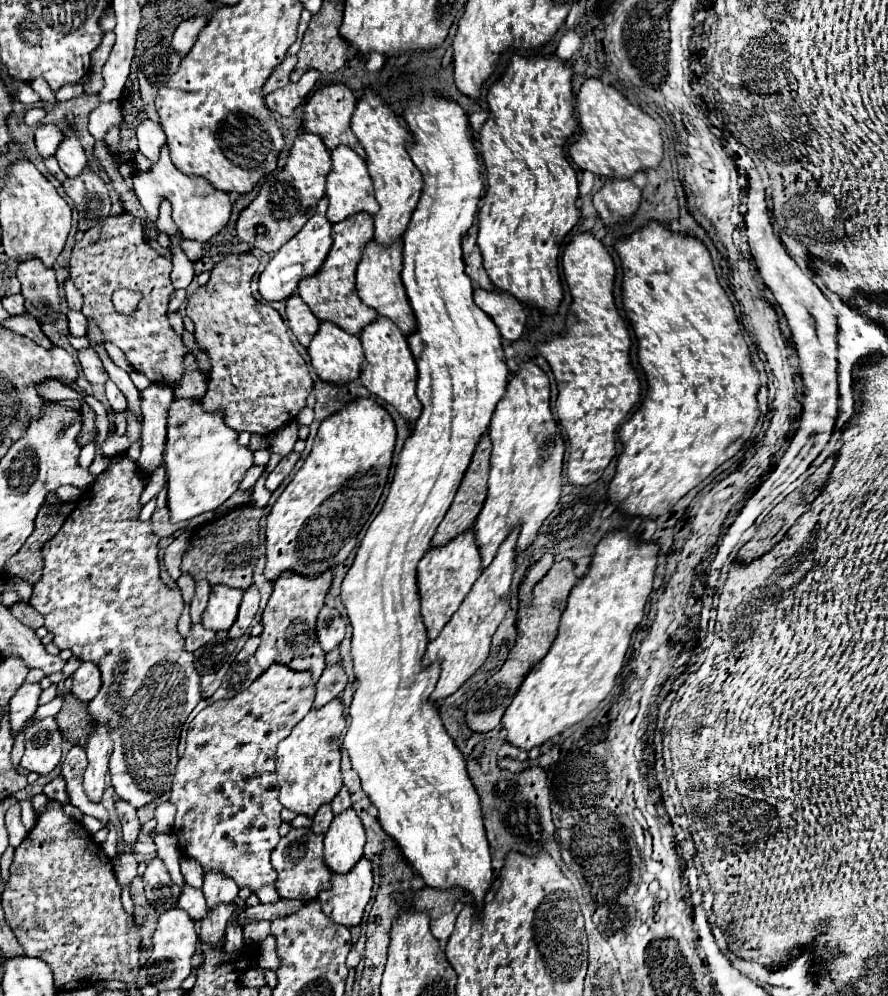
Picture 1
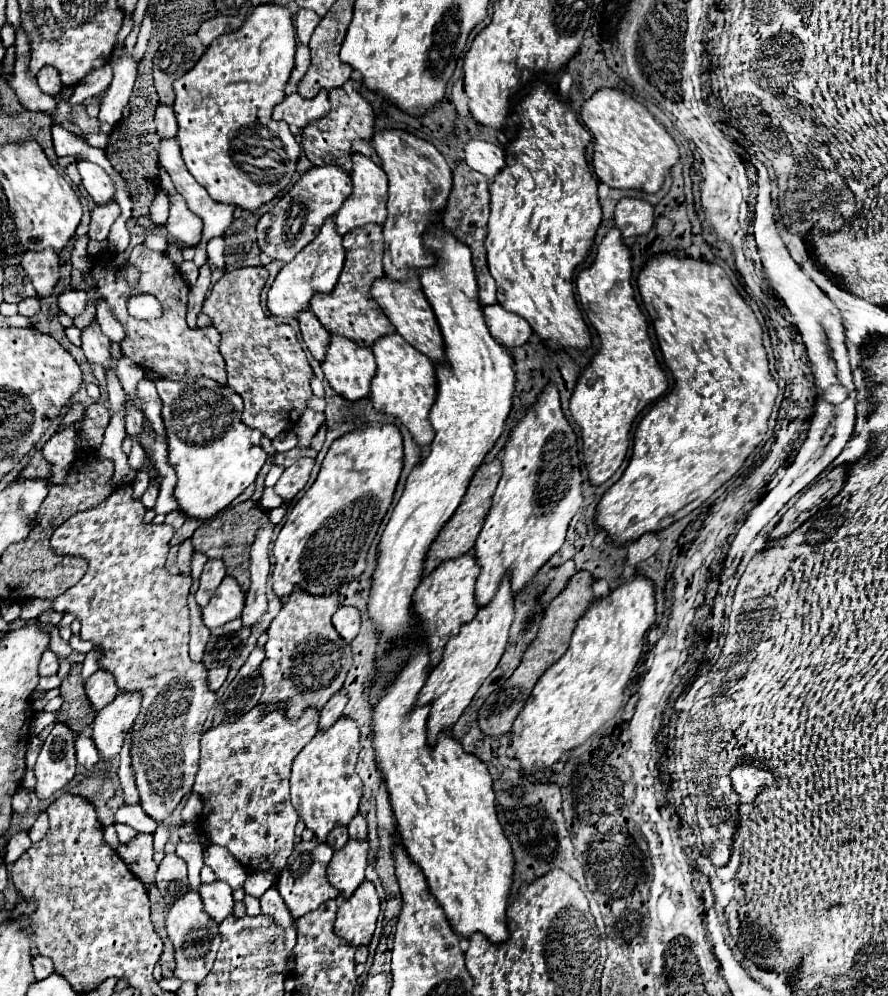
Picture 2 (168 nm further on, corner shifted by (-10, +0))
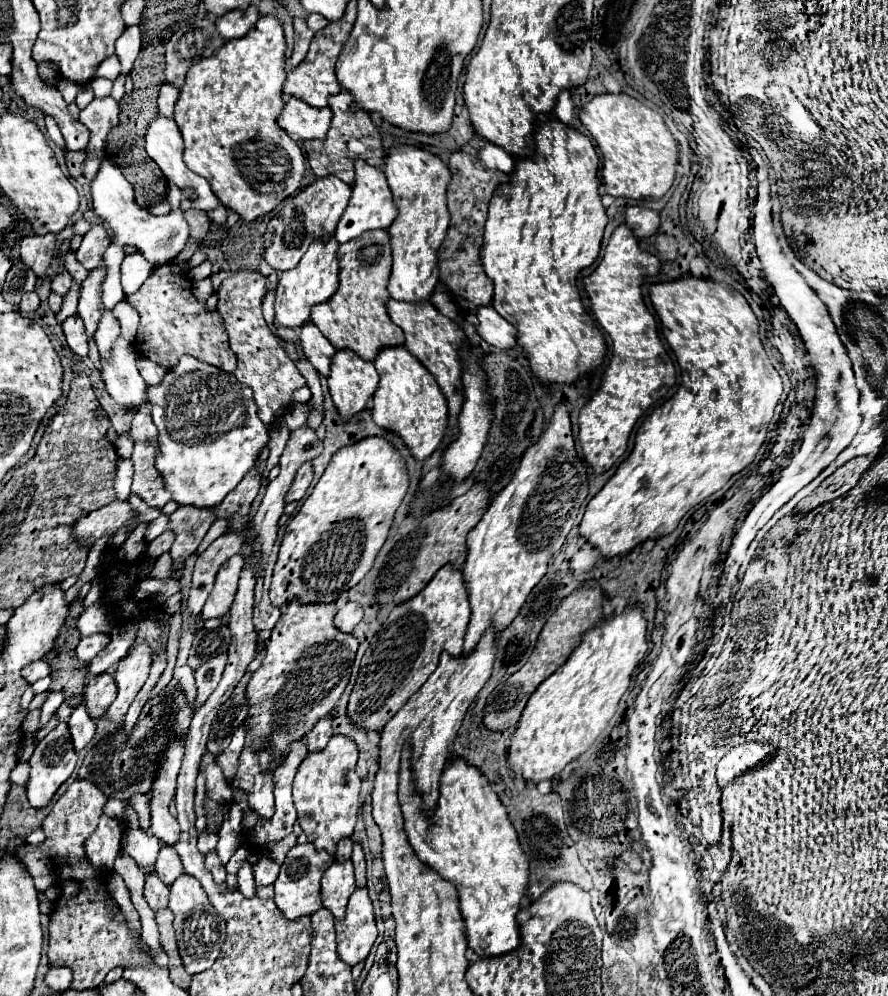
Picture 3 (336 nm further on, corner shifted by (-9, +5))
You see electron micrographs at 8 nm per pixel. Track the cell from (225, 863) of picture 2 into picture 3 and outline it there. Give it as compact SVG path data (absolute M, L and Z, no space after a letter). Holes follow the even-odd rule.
M201 832L199 834L199 852L203 856L207 856L209 852L215 852L217 850L217 840L219 840L219 836L215 832Z

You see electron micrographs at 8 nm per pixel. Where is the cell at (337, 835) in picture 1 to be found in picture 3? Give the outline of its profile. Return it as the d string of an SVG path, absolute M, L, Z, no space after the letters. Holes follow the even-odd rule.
M351 860L345 862L333 862L321 880L321 898L323 906L333 912L335 918L345 916L345 906L349 896L355 892L355 868Z

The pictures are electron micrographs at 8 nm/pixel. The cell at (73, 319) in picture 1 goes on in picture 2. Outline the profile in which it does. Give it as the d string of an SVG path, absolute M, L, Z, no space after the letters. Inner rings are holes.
M68 287L60 297L58 297L58 307L68 315L68 317L76 317L80 313L84 313L84 305L86 305L86 293Z

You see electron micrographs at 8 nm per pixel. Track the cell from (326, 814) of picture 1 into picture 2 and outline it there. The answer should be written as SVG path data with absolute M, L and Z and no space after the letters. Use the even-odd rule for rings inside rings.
M338 827L338 829L334 829L332 833L330 833L330 837L328 837L328 845L334 849L334 851L338 851L338 849L342 849L344 845L346 845L346 841L348 841L348 831L346 831L346 827Z

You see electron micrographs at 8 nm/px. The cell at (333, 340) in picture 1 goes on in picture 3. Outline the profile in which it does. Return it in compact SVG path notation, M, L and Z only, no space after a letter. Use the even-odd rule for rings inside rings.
M337 350L333 360L331 360L331 374L327 376L329 382L329 390L331 390L331 398L341 414L343 420L351 418L353 414L361 412L367 406L367 400L373 396L373 392L377 390L379 384L379 374L373 366L373 362L367 362L363 358L359 358L353 350Z

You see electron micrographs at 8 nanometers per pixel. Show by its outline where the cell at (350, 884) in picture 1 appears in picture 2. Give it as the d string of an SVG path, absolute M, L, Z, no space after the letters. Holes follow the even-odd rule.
M364 881L350 899L338 897L338 917L334 933L346 943L360 947L370 945L376 919L380 915L380 899L376 887L370 881Z

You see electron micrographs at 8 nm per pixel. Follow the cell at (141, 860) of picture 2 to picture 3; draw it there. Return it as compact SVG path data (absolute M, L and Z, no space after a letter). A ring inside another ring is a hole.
M155 872L145 874L145 888L143 888L143 896L147 900L147 904L151 906L151 910L161 910L167 908L167 900L169 900L169 888L159 880L159 876Z

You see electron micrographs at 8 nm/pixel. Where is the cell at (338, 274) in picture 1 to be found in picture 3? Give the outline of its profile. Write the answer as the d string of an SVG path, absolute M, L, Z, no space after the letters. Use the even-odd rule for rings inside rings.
M367 230L359 238L349 240L339 246L339 288L337 292L321 304L315 304L311 308L311 322L323 332L323 336L335 346L335 348L349 348L357 352L363 360L375 360L377 352L383 346L397 346L403 344L403 332L399 326L395 326L385 310L385 302L389 300L387 282L391 272L391 244L387 230Z

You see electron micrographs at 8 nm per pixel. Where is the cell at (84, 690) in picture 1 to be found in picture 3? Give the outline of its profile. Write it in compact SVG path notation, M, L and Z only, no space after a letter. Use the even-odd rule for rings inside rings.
M103 672L101 676L93 676L93 680L87 682L83 694L89 716L101 718L103 712L109 708L109 704L115 700L115 694L117 694L117 684L109 672Z

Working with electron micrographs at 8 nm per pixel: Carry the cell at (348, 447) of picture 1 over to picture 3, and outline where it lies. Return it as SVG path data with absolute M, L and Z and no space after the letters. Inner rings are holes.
M367 436L351 446L339 448L309 498L285 528L269 588L271 602L275 606L283 606L293 598L299 598L301 602L335 602L341 592L361 582L363 576L371 570L375 556L387 538L395 510L399 508L407 486L409 476L405 460L387 438Z

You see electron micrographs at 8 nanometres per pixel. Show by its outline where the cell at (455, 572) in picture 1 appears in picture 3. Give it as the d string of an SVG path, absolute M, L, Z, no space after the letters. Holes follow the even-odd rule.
M445 564L423 592L393 608L361 658L359 676L347 708L351 722L365 730L381 730L437 668L441 650L447 650L451 656L463 652L463 636L471 614L467 594L469 588L463 572Z

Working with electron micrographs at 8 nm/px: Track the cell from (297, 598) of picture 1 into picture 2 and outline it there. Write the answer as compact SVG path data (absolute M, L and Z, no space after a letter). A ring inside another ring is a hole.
M294 589L284 601L282 611L266 631L270 639L264 645L266 657L260 665L260 675L264 679L264 693L260 697L262 705L282 707L282 711L294 721L308 707L320 711L328 699L342 689L354 661L350 645L342 641L330 621L336 609L338 595L310 597L310 593L302 593L300 589Z

